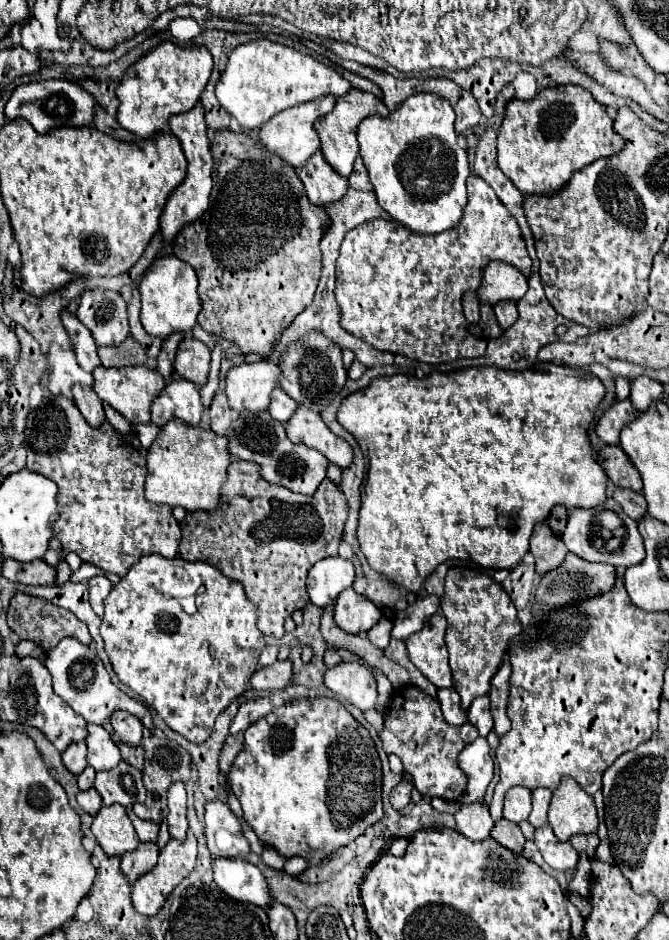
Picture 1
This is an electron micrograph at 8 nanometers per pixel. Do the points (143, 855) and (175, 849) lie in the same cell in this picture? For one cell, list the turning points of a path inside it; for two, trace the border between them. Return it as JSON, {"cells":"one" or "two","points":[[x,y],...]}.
{"cells":"two","points":[[131,883],[134,883],[142,874],[145,874],[148,870],[154,868],[154,866],[157,864],[159,849]]}

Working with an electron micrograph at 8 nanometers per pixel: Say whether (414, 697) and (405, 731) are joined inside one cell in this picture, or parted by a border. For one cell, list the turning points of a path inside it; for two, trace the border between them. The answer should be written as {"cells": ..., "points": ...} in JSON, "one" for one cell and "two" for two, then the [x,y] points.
{"cells":"one","points":[[425,717]]}

